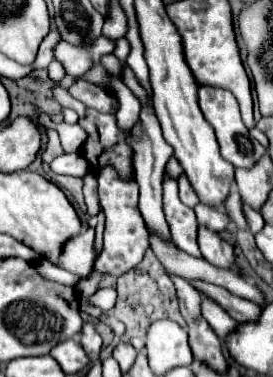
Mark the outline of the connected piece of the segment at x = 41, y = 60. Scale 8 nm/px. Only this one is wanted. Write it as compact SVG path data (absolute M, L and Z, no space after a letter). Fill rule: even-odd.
M57 29L51 30L42 41L35 60L33 69L43 69L54 61L53 48L61 40L61 35Z

